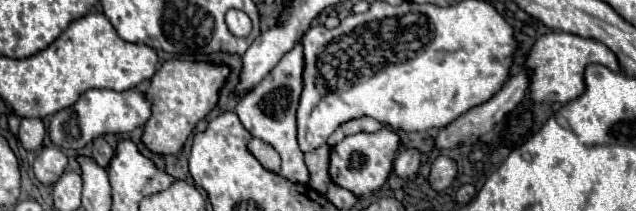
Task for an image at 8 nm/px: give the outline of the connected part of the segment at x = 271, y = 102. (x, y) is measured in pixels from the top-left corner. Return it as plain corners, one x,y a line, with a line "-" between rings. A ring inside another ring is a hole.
301,40
293,50
289,50
281,62
269,72
271,76
265,76
235,108
235,114
239,116
241,124
245,130
253,136
259,138
267,144
271,144
279,156
281,156
281,176
291,180
291,182
301,182
305,184
309,178
303,152
297,144
297,128
295,128
295,110
299,104
299,94
301,94
301,70
303,70
303,52
301,52

